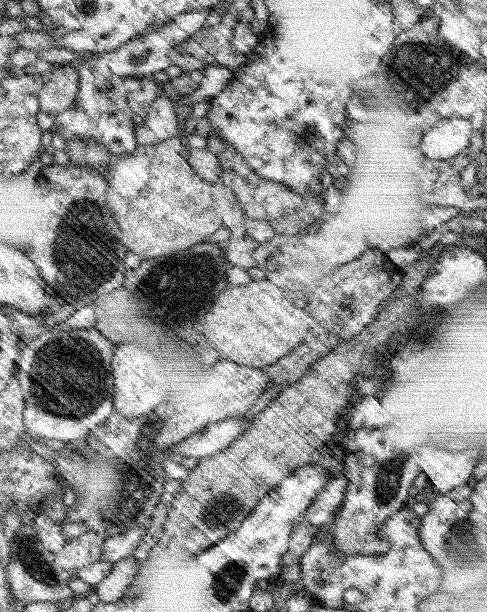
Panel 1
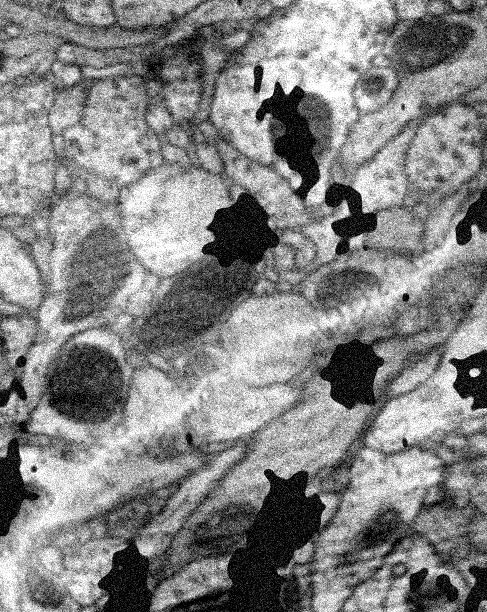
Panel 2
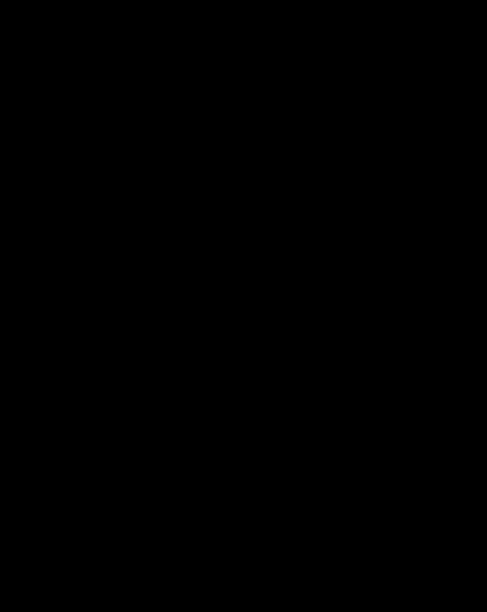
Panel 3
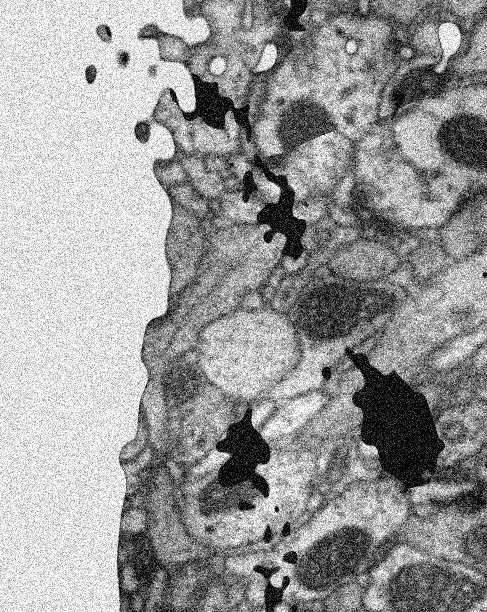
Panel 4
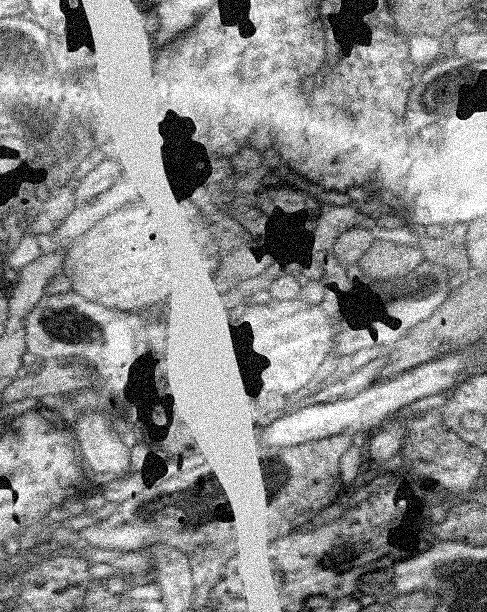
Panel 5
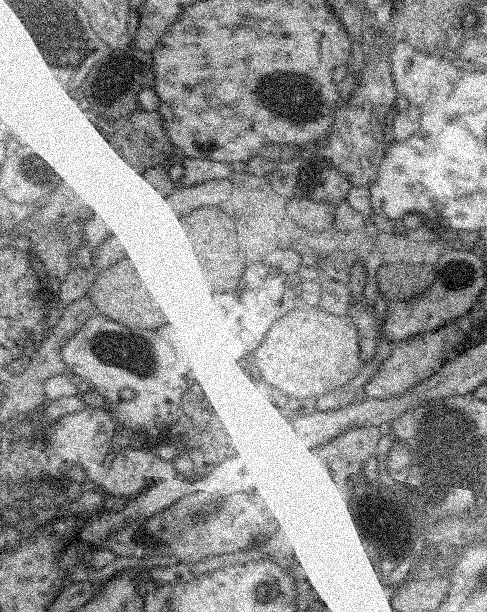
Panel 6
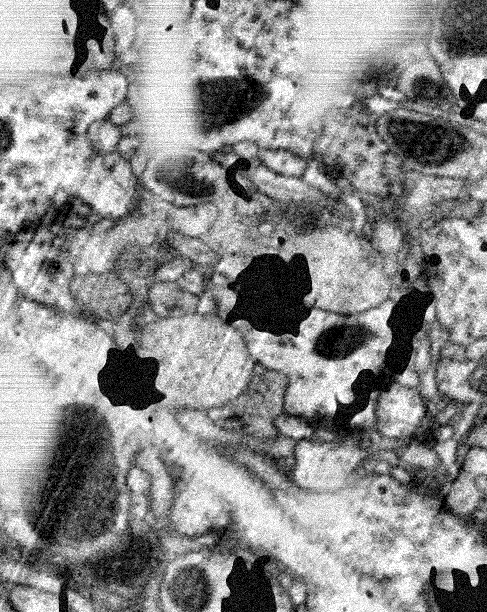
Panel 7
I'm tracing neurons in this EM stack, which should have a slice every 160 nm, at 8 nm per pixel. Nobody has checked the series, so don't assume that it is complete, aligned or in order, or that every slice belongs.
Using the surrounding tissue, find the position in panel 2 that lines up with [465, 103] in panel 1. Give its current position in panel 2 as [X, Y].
[463, 85]

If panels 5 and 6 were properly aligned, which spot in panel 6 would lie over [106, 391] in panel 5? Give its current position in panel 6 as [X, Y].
[145, 399]

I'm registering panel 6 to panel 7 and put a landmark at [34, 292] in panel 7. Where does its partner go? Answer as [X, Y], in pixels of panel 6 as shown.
[469, 295]

